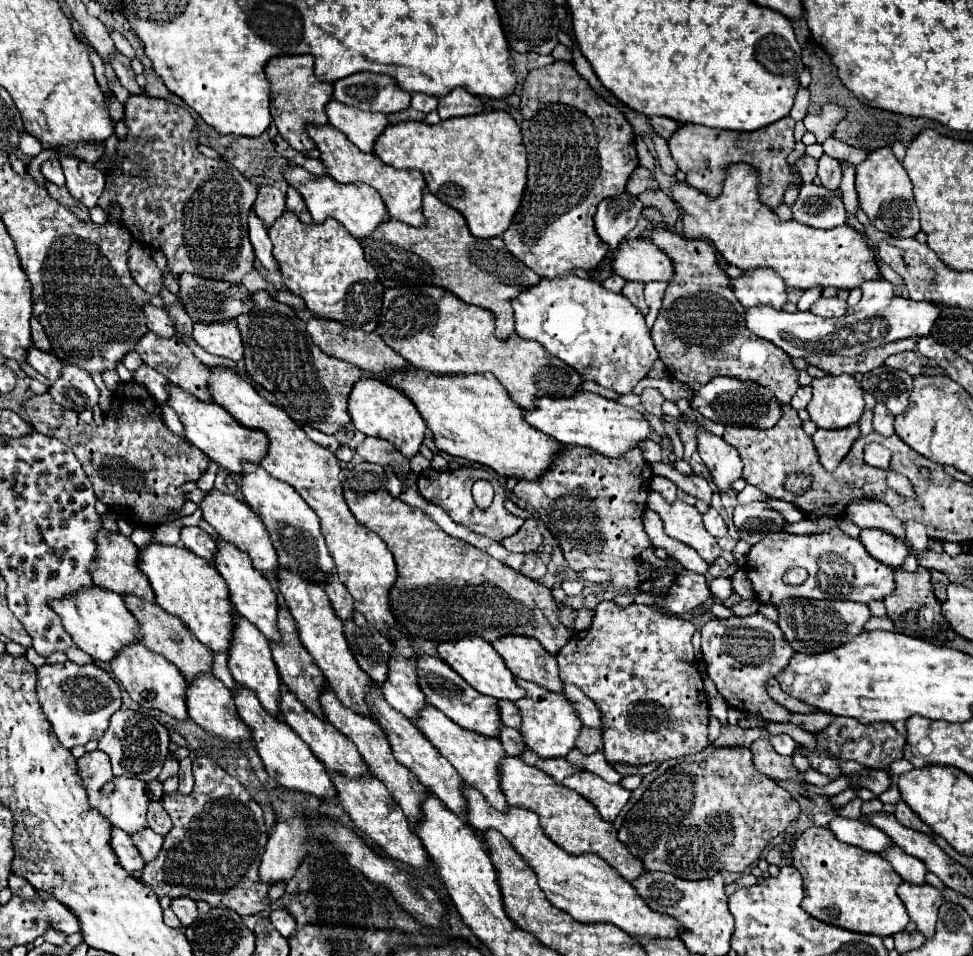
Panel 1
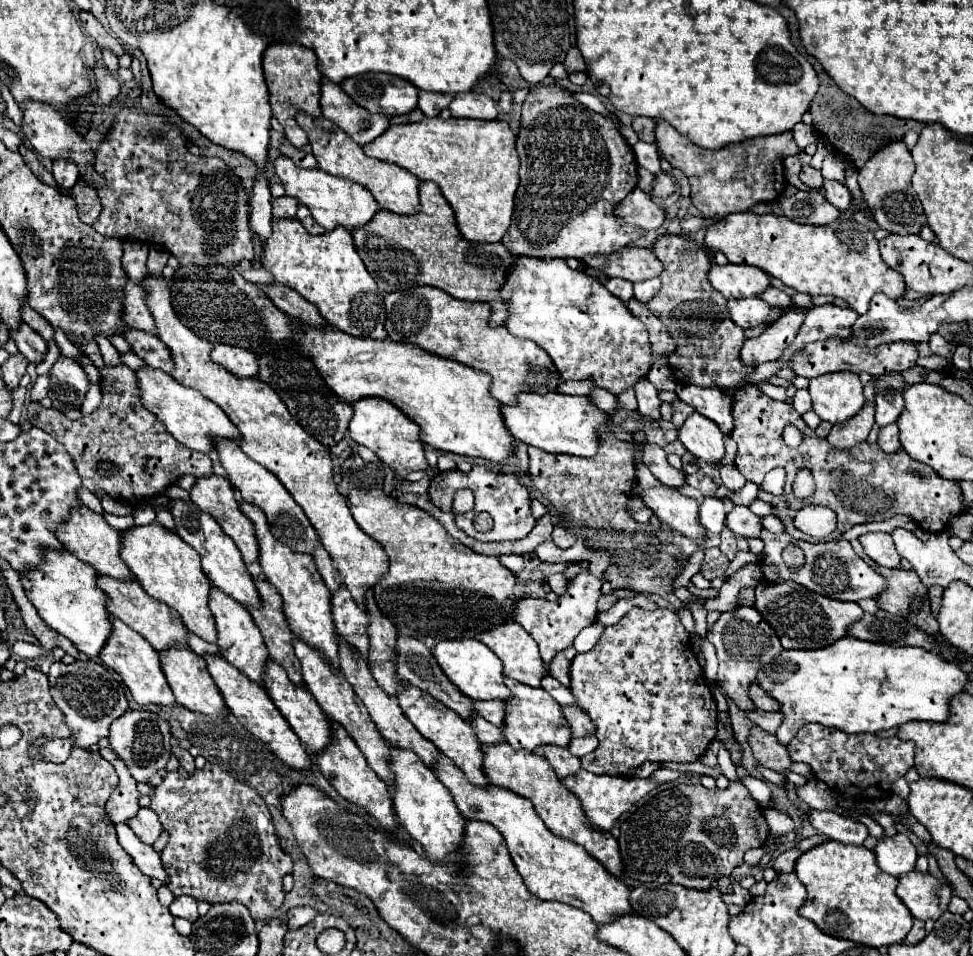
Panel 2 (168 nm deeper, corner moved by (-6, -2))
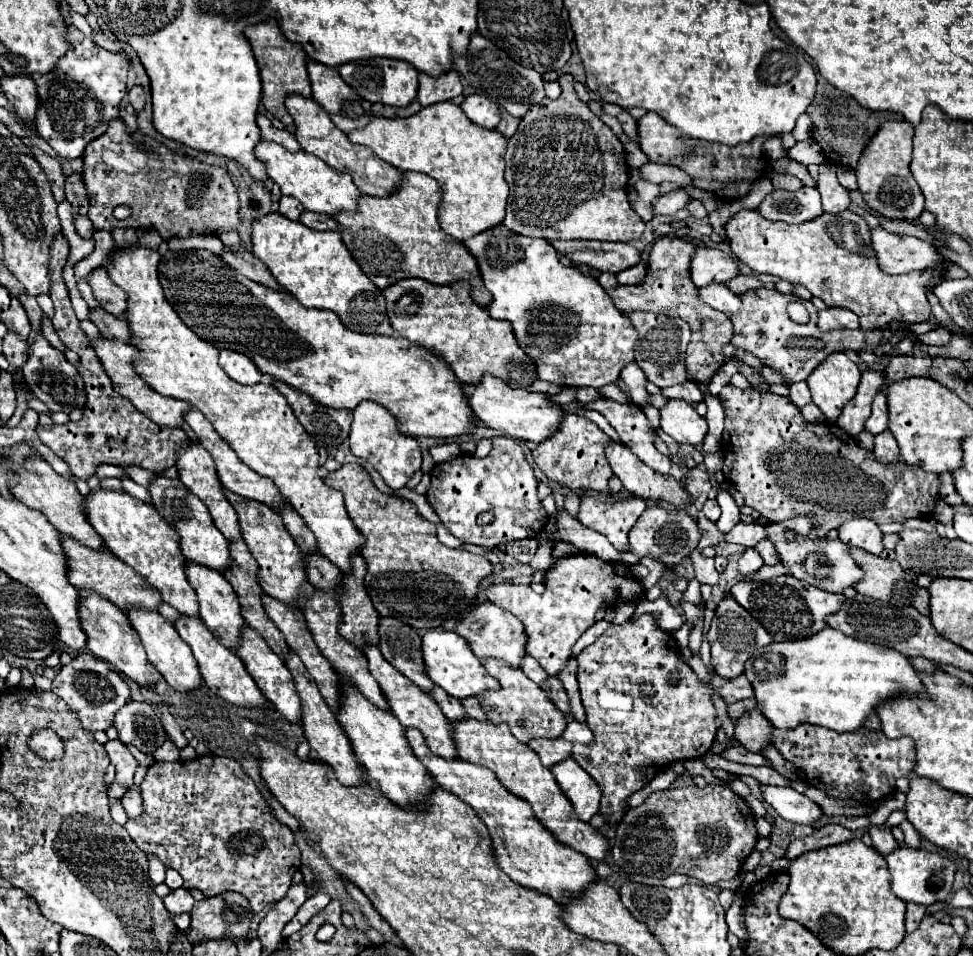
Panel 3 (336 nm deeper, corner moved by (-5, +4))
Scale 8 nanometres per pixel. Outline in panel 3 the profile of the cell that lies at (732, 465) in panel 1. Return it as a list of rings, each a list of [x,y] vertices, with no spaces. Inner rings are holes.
[[[670,399],[660,409],[660,427],[664,433],[674,437],[678,443],[690,443],[700,445],[708,433],[708,423],[702,415],[696,413],[692,405],[686,401]]]

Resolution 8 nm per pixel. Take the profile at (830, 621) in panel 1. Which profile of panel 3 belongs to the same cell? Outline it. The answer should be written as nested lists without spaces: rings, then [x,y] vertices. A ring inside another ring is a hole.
[[[780,575],[764,583],[740,581],[732,587],[732,597],[744,609],[748,609],[748,613],[752,613],[752,617],[756,617],[756,621],[760,621],[764,629],[768,629],[768,633],[772,633],[774,641],[798,641],[822,631],[824,627],[828,627],[826,617],[840,611],[846,601],[844,595],[816,589],[814,585],[808,585],[792,575]]]

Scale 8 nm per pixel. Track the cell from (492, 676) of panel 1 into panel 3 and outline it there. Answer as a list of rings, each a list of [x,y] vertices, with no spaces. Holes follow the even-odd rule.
[[[428,631],[422,637],[422,657],[426,661],[426,671],[430,679],[452,697],[466,699],[472,695],[480,695],[488,689],[500,689],[500,683],[486,671],[480,659],[472,653],[470,643],[454,631]]]

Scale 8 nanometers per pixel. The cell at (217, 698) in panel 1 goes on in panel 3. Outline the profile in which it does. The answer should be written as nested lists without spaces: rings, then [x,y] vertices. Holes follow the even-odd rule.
[[[132,609],[132,613],[128,613],[128,619],[130,619],[132,627],[138,631],[150,663],[162,673],[162,677],[166,679],[166,683],[172,689],[176,689],[176,691],[200,689],[202,675],[198,671],[196,659],[194,659],[192,651],[188,649],[188,645],[184,643],[184,639],[180,639],[178,631],[174,629],[174,625],[170,621],[166,621],[160,613],[152,613],[148,609]]]

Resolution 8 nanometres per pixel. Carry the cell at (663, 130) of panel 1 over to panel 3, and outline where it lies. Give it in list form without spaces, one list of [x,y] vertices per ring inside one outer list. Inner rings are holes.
[[[622,111],[622,113],[618,115],[618,121],[620,121],[624,133],[626,133],[630,139],[634,139],[634,141],[640,139],[640,137],[638,137],[638,121],[636,121],[628,111]]]

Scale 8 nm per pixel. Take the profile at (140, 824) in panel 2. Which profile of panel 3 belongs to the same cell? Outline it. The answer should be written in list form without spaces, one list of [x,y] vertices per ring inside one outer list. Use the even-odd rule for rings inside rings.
[[[132,787],[132,789],[124,795],[122,807],[126,809],[128,819],[140,819],[140,817],[142,817],[144,807],[142,807],[142,797],[140,797],[140,789],[138,789],[138,787]]]

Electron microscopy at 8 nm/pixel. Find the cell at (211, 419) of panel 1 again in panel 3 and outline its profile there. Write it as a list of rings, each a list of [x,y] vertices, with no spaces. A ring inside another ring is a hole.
[[[92,341],[90,343],[94,349],[96,349],[96,355],[100,355],[102,363],[104,363],[104,369],[108,373],[108,377],[112,379],[112,385],[114,389],[130,399],[134,403],[134,407],[138,411],[142,411],[146,417],[150,417],[154,423],[158,425],[164,425],[164,427],[182,427],[184,425],[184,415],[190,411],[190,405],[186,401],[180,401],[180,399],[174,399],[174,397],[164,397],[160,395],[158,391],[154,391],[134,369],[134,349],[132,345],[122,345],[122,341]]]

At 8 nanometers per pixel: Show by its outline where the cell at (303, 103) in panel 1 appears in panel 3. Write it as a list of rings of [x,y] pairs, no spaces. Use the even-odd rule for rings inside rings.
[[[264,21],[260,25],[252,25],[246,29],[246,37],[250,39],[260,77],[262,77],[262,105],[278,119],[284,123],[284,127],[292,129],[294,121],[290,113],[286,111],[286,97],[292,93],[298,93],[302,97],[312,97],[310,91],[310,77],[306,71],[306,53],[298,43],[292,43],[284,37],[280,25],[276,21]]]

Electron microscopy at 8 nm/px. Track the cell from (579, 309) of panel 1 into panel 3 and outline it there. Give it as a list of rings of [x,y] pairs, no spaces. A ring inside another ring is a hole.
[[[504,225],[492,227],[472,239],[468,239],[468,249],[476,255],[482,269],[484,285],[492,293],[494,301],[488,305],[488,313],[494,319],[506,319],[512,323],[520,347],[536,361],[538,379],[556,383],[560,387],[604,387],[620,379],[620,371],[634,361],[634,347],[638,333],[628,321],[628,315],[616,309],[604,287],[596,279],[582,275],[574,267],[564,267],[558,259],[558,251],[540,239],[520,237]],[[578,317],[578,323],[570,323]]]

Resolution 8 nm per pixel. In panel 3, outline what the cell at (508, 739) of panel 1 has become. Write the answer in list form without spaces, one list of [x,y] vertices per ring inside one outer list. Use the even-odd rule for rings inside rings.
[[[434,687],[434,689],[430,691],[430,695],[432,695],[432,699],[436,699],[436,701],[438,701],[440,709],[444,711],[444,715],[448,715],[448,719],[450,719],[450,721],[458,723],[458,721],[466,719],[466,709],[464,709],[464,705],[462,705],[462,701],[460,701],[460,699],[456,699],[456,697],[448,695],[446,691],[440,691],[438,687]]]

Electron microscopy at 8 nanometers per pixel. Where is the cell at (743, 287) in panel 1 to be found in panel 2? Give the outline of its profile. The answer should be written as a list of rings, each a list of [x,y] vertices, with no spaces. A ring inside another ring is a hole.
[[[713,263],[709,269],[709,283],[725,299],[741,299],[741,297],[757,297],[763,289],[769,287],[769,275],[751,265],[717,265]]]

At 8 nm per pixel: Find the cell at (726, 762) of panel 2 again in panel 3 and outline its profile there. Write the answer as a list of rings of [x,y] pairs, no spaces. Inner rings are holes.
[[[726,747],[720,751],[720,757],[728,759],[728,761],[738,761],[738,763],[746,763],[746,765],[766,765],[766,757],[760,753],[750,753],[744,747]]]

